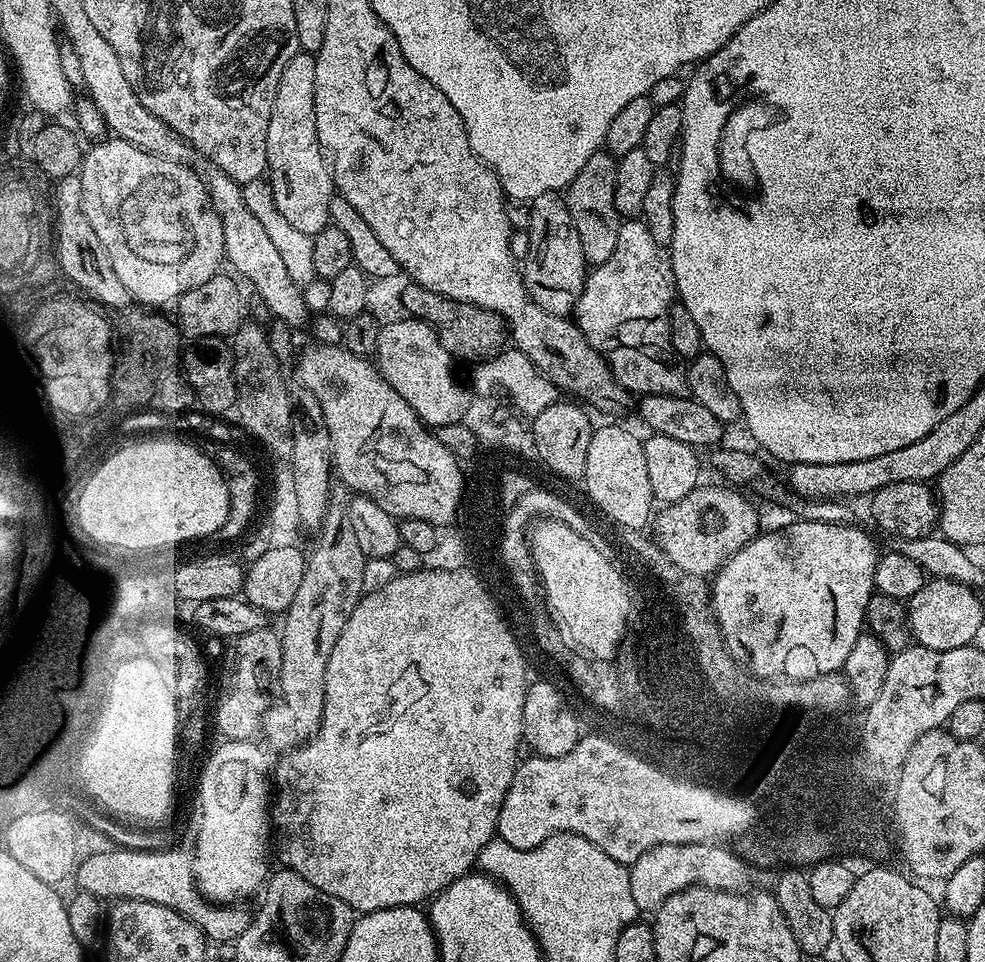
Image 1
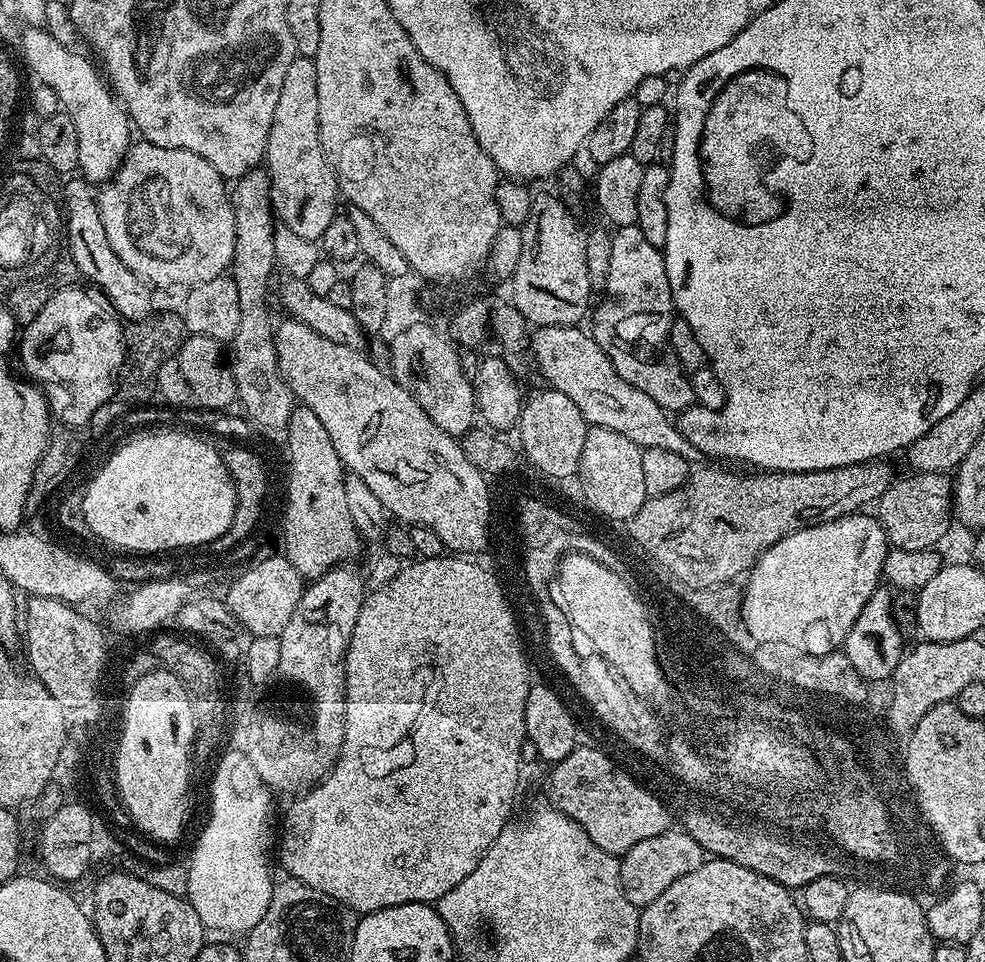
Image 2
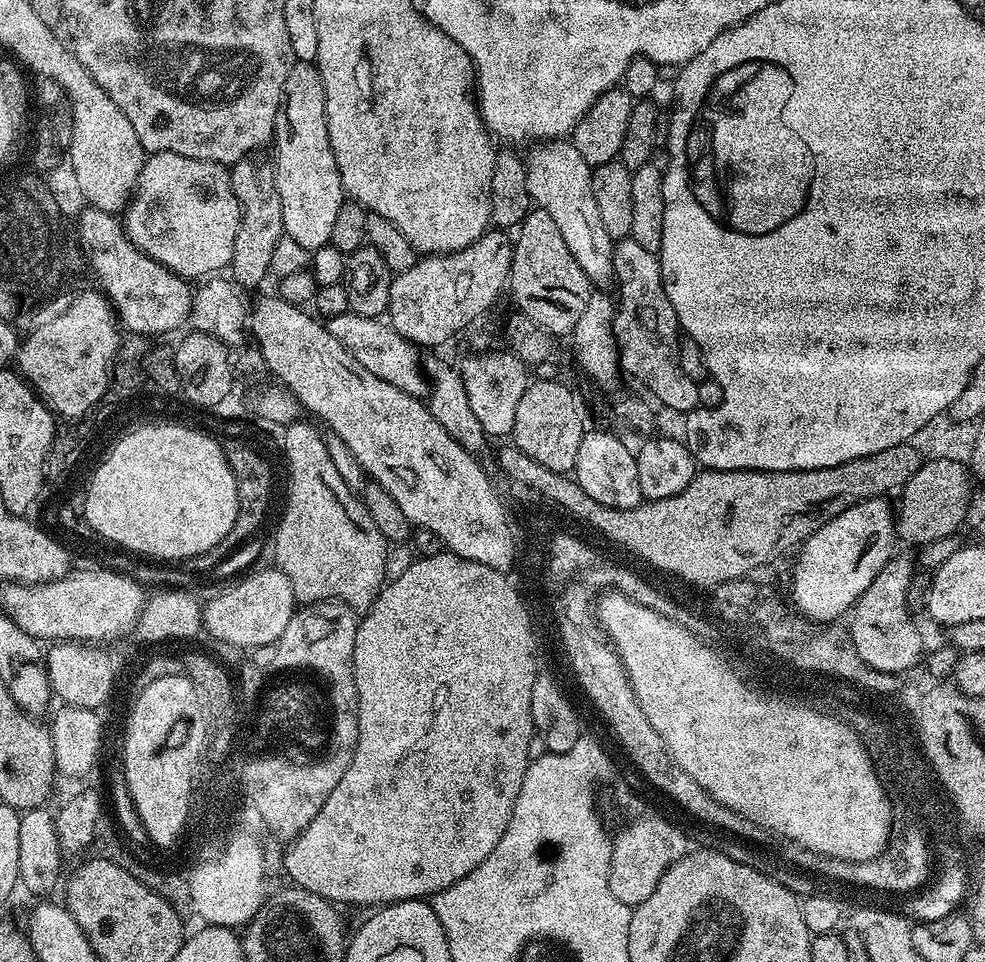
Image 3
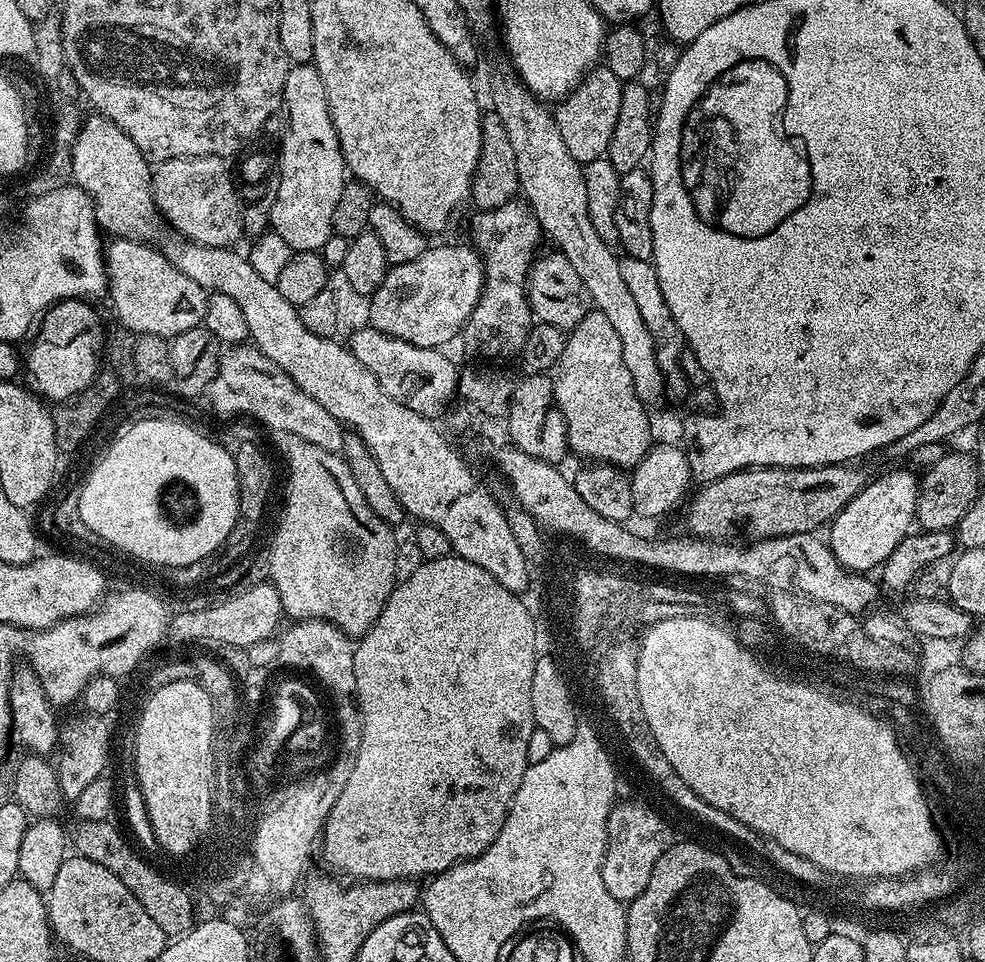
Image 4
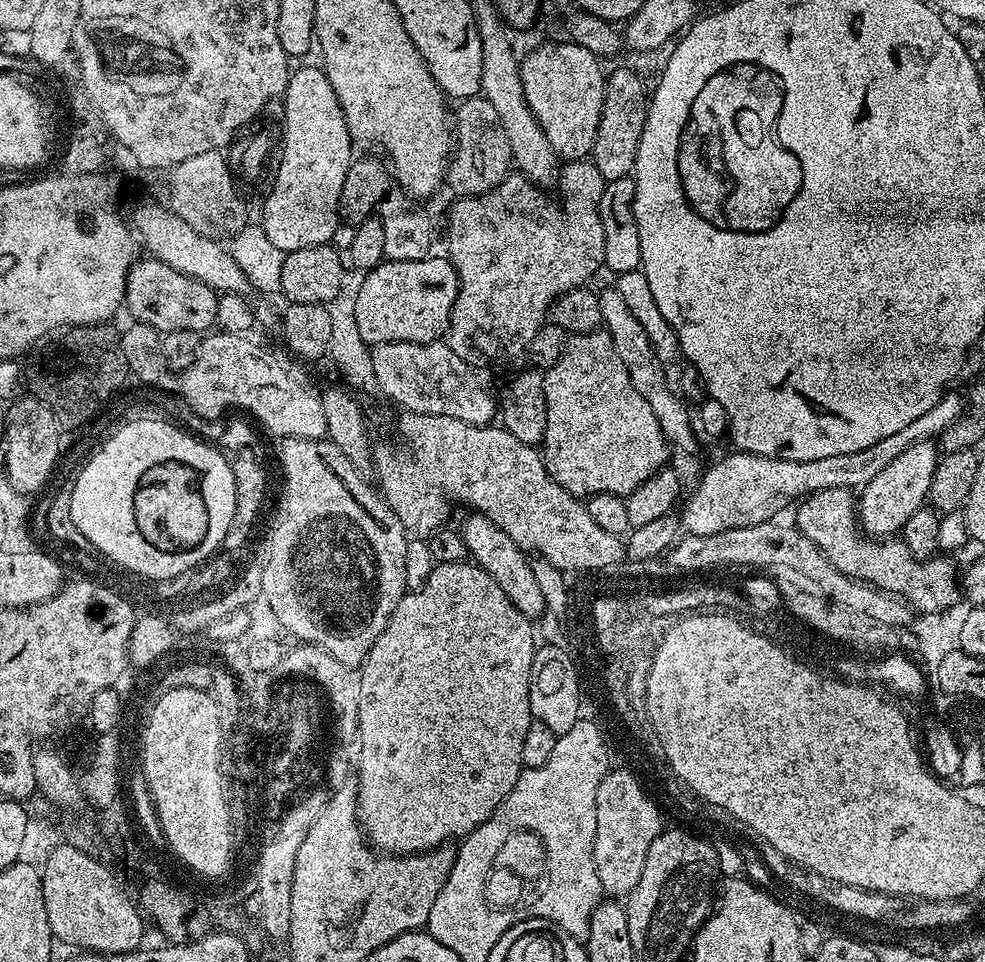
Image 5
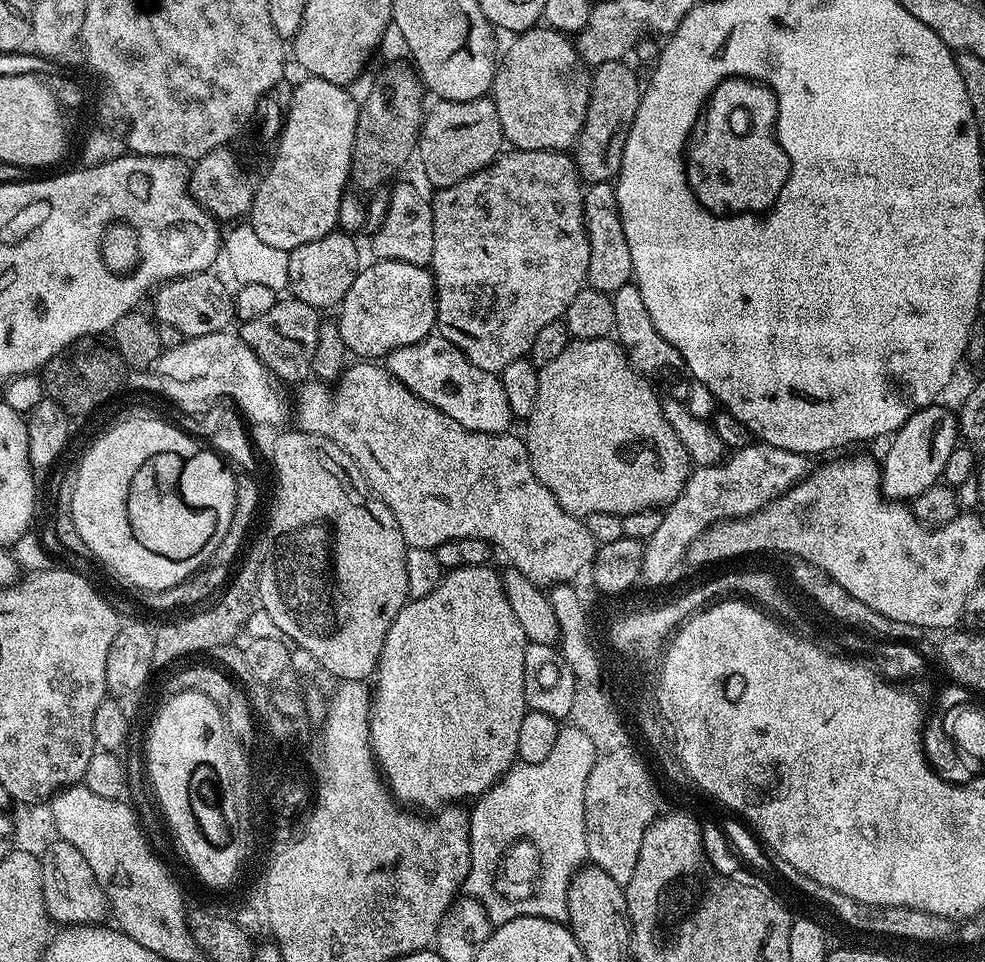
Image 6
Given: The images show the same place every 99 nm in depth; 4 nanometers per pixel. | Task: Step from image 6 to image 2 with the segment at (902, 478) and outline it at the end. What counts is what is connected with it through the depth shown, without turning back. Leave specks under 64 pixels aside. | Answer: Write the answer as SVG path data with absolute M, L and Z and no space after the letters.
M853 514L843 516L834 522L822 522L818 526L810 526L809 528L792 532L786 538L774 542L774 546L767 548L757 558L755 564L752 565L750 571L747 573L746 581L748 580L748 585L743 585L740 606L744 624L756 642L770 642L766 640L773 640L776 644L789 644L789 649L808 656L830 655L831 652L837 651L843 645L855 619L858 618L858 614L862 613L862 608L865 606L867 599L874 594L876 588L881 587L884 575L884 559L890 547L887 534L884 533L883 526L880 525L877 517L872 514L870 516L864 515Z

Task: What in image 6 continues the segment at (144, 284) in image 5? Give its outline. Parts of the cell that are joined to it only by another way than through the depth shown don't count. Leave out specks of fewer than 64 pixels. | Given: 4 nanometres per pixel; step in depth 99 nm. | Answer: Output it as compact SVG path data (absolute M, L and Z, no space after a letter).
M212 270L195 272L189 276L182 276L179 280L164 281L151 297L151 315L163 326L174 326L184 338L225 331L231 325L228 323L233 323L234 320L232 296L214 273Z

